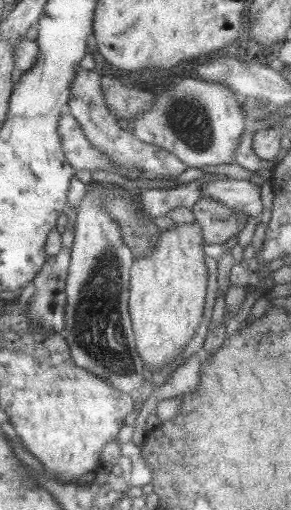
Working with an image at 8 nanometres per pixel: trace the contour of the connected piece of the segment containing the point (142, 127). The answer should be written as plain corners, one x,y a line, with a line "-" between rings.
181,76
173,79
165,91
151,92
156,95
154,105
141,116
123,122
125,131
145,143
171,151
189,168
231,164
246,122
238,107
239,96
228,85

